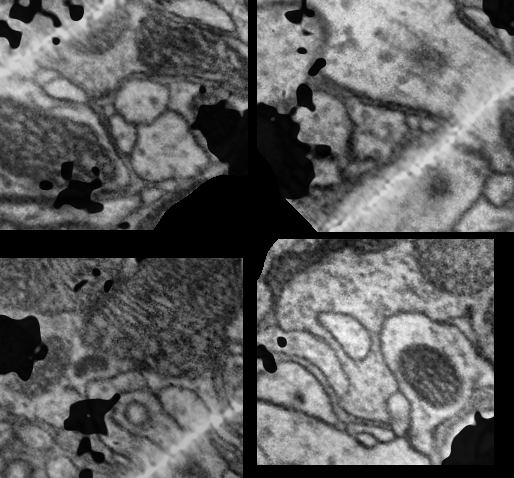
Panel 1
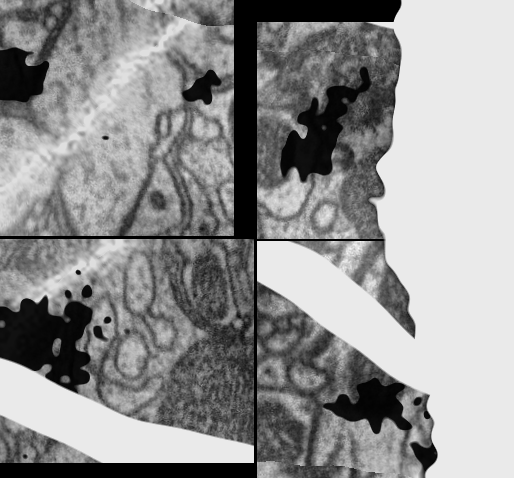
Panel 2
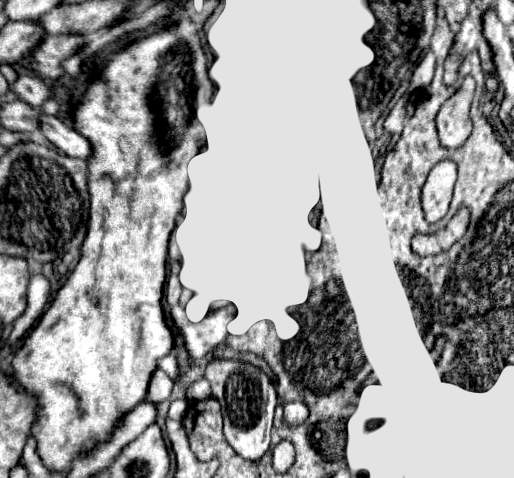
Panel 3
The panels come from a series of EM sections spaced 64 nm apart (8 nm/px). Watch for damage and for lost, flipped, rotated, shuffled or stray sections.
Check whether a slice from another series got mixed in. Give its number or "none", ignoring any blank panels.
none

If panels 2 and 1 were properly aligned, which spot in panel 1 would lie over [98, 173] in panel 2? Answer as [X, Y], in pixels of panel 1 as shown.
[271, 457]

